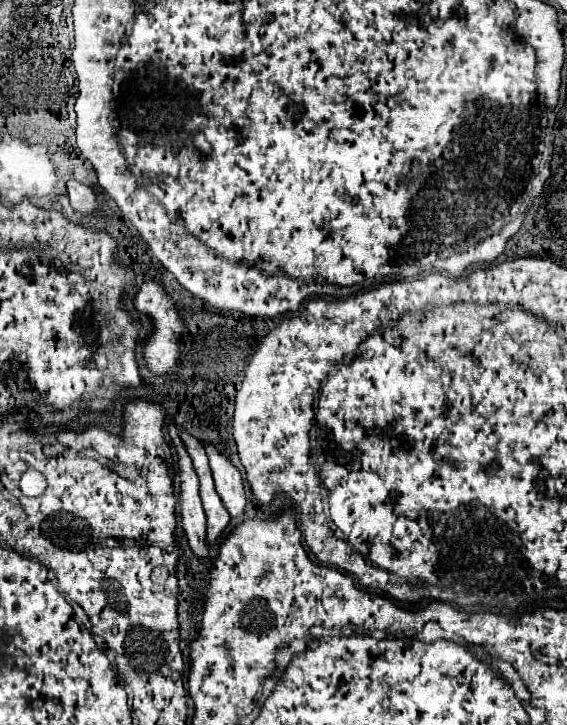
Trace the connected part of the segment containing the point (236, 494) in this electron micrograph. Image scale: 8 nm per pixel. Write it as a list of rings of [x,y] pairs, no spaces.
[[[206,447],[210,467],[212,467],[212,477],[216,483],[216,491],[230,513],[230,517],[240,517],[244,513],[246,497],[244,497],[244,485],[238,469],[216,449],[216,447]]]

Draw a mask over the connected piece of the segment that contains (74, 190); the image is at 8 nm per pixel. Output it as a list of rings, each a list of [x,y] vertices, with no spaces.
[[[68,181],[66,183],[68,189],[68,199],[70,205],[76,213],[80,215],[98,215],[98,201],[94,191],[88,185],[82,185],[80,181]]]

